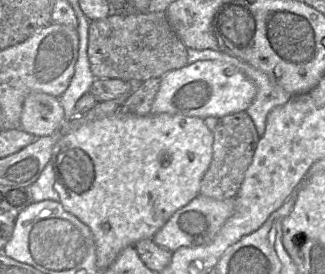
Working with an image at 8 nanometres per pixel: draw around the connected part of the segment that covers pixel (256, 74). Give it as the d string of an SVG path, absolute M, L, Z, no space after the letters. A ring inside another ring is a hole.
M187 48L188 65L204 60L221 61L230 64L244 73L256 85L257 94L245 112L252 119L258 136L261 138L265 133L266 119L269 112L277 106L287 103L292 98L292 95L275 84L266 73L241 59L214 50Z

